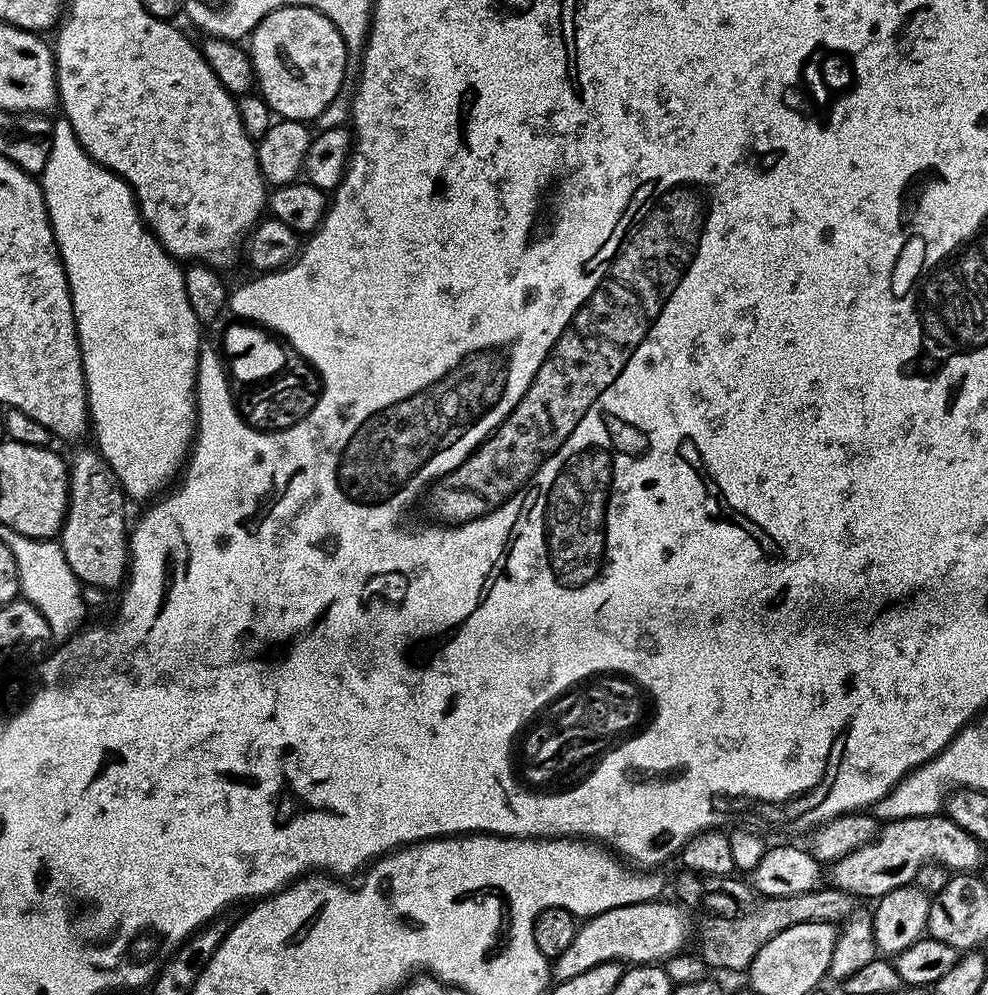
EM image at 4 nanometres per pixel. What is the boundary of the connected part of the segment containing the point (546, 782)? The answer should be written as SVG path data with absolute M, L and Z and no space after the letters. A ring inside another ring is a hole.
M624 668L584 672L584 676L568 680L560 692L552 692L544 704L536 704L516 724L516 732L508 736L508 776L520 792L546 798L568 796L568 792L584 788L612 752L620 752L632 740L652 732L656 720L660 720L660 700L644 680L636 680Z

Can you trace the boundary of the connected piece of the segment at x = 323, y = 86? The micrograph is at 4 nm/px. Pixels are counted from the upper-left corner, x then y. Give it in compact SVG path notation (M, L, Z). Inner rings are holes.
M290 6L266 14L252 31L246 51L252 59L255 87L277 117L314 122L341 95L350 53L334 22L318 10Z

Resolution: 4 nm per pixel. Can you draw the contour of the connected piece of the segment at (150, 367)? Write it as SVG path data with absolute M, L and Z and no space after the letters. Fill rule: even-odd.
M57 119L52 125L50 158L46 158L46 166L39 177L39 182L40 187L44 189L46 210L52 223L52 233L56 239L56 245L60 248L60 260L66 270L68 287L72 290L72 309L74 310L76 333L82 354L84 381L88 391L90 428L93 433L96 431L95 447L103 460L110 466L110 470L114 470L121 488L124 489L125 497L132 499L133 496L136 500L149 499L148 501L151 501L157 494L163 493L181 475L196 435L196 367L200 361L202 347L202 331L200 332L202 321L194 314L194 310L190 306L190 298L186 298L184 268L181 267L175 256L171 256L161 246L160 241L153 236L152 231L144 223L144 219L140 217L140 207L136 204L136 195L133 194L132 187L121 176L115 176L110 169L103 168L98 162L94 162L94 158L90 158L90 154L86 154L86 150L78 142L70 122L66 119Z

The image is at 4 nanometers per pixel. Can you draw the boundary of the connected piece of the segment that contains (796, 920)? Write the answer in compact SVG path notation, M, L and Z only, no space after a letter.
M822 886L814 891L788 897L764 898L745 916L704 916L700 925L695 925L694 940L700 943L698 955L705 963L716 968L729 968L732 972L743 973L752 959L774 938L774 934L782 934L782 930L790 930L790 926L798 926L802 922L822 922L839 925L858 908L858 898L852 892L840 888Z

